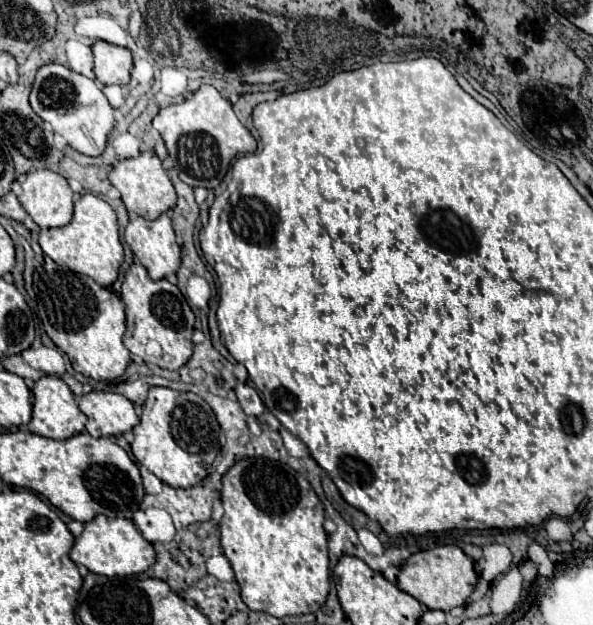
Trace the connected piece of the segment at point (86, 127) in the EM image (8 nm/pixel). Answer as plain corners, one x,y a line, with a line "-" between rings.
43,65
37,71
37,79
31,91
31,107
33,111
47,123
51,123
53,131
59,133
75,151
83,155
101,155
105,151
107,137
115,125
113,107
109,105
103,91
95,81
63,67
63,65

